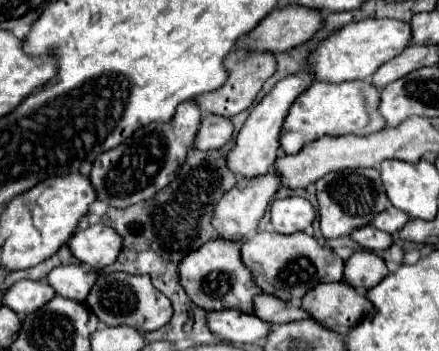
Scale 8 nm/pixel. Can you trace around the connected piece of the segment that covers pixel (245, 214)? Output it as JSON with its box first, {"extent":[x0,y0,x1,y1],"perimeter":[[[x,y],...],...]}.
{"extent":[212,172,282,240],"perimeter":[[[268,172],[260,178],[240,178],[238,184],[228,190],[222,200],[216,204],[214,208],[214,216],[212,216],[212,224],[218,230],[220,238],[226,240],[244,240],[262,220],[268,204],[272,202],[274,194],[282,188],[282,178],[276,172]]]}

